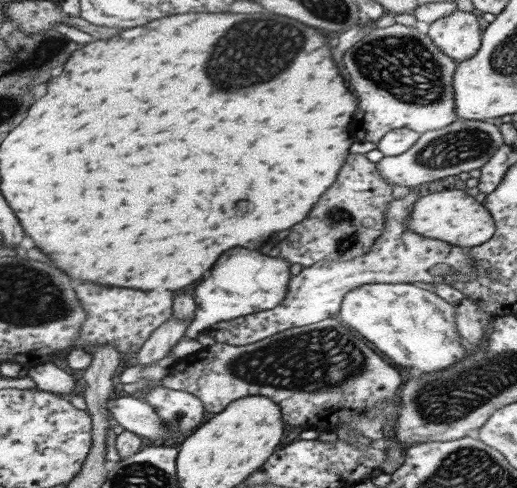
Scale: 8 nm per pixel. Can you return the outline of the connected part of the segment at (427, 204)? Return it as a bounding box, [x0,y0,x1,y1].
[407,188,494,248]

